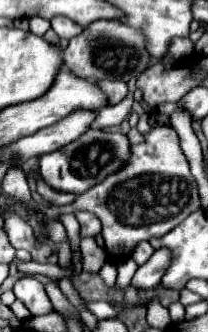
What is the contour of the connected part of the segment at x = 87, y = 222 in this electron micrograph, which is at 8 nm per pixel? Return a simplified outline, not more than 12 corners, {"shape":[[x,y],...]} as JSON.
{"shape":[[75,213],[81,237],[97,237],[101,223],[93,213]]}

